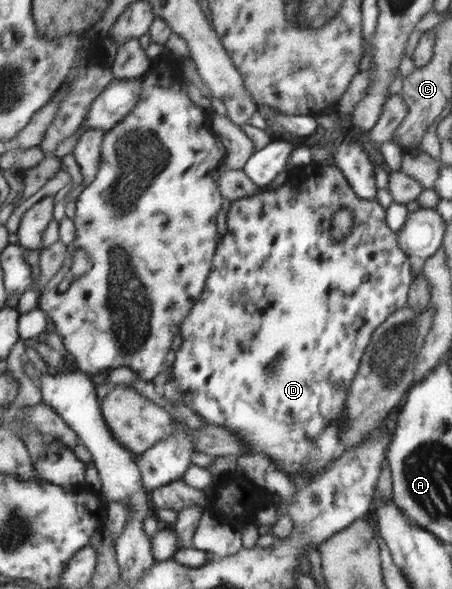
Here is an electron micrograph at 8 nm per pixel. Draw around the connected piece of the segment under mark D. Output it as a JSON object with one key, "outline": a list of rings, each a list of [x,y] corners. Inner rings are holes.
{"outline":[[[311,162],[308,168],[299,168],[276,189],[257,191],[249,197],[231,200],[226,213],[225,233],[219,239],[215,254],[215,271],[211,271],[211,279],[207,279],[207,291],[201,290],[203,299],[191,306],[191,315],[183,318],[183,331],[179,331],[181,344],[174,352],[170,371],[170,379],[175,381],[177,391],[183,395],[187,406],[207,424],[225,427],[230,433],[240,438],[244,444],[245,454],[265,455],[270,462],[279,466],[283,474],[299,475],[315,478],[332,463],[333,453],[340,444],[339,421],[343,417],[347,389],[351,379],[359,367],[359,361],[371,333],[377,325],[381,325],[394,311],[401,309],[407,301],[407,291],[411,283],[411,267],[407,265],[406,252],[402,250],[397,236],[387,227],[383,208],[373,199],[359,199],[337,167],[327,167]],[[337,209],[349,209],[353,213],[353,224],[348,235],[334,239],[331,232],[331,219]]]}

